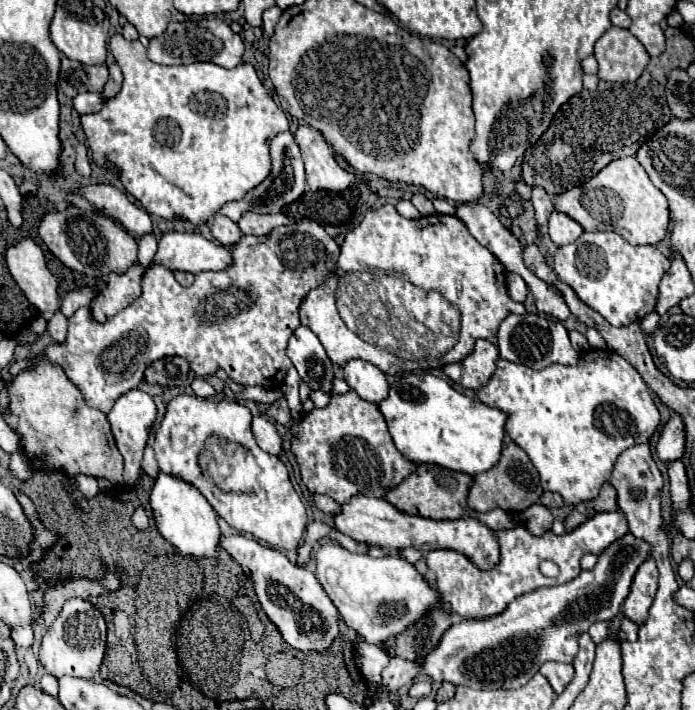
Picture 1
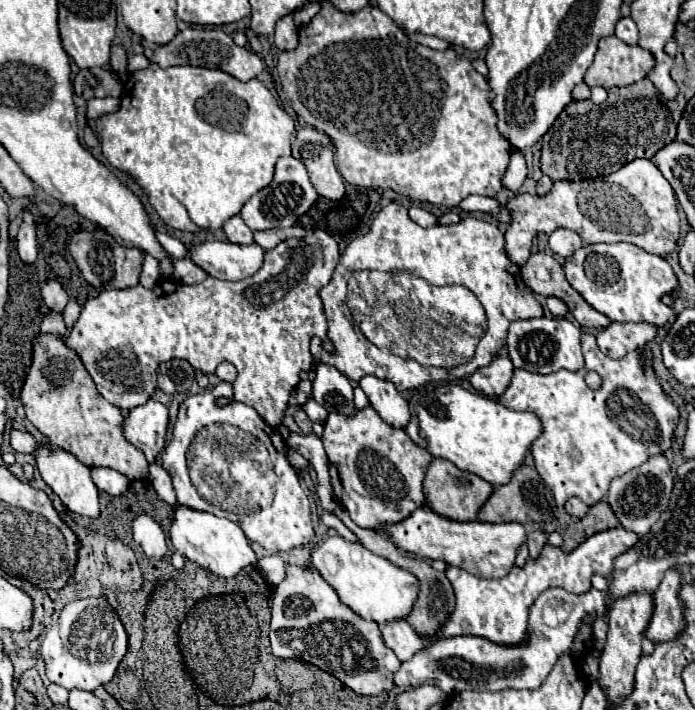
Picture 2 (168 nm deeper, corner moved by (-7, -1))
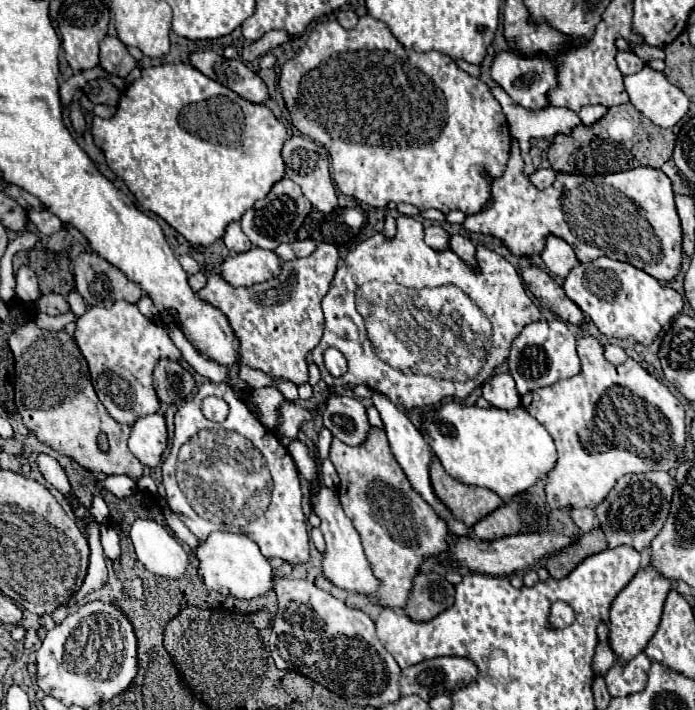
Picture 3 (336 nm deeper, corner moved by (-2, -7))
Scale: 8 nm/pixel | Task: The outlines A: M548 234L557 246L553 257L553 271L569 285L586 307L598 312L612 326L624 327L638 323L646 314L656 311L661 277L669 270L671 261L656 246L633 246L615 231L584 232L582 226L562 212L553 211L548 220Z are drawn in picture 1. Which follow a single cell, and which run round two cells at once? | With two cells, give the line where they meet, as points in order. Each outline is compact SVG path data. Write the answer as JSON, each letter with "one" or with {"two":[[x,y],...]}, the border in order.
{"A":{"two":[[583,230],[572,242],[557,247]]}}

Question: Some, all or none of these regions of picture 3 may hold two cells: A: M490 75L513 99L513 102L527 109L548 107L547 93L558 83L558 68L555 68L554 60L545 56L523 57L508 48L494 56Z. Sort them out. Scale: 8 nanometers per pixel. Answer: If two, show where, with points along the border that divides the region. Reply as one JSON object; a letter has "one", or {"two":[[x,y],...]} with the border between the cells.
{"A":"one"}

